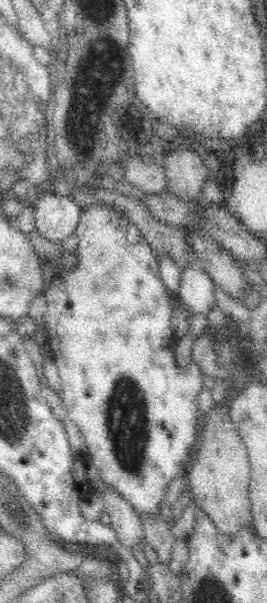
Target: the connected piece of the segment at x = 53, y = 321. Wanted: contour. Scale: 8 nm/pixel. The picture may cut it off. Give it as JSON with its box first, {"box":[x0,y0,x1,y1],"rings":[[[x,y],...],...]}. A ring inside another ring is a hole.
{"box":[42,206,204,516],"rings":[[[92,206],[83,209],[79,219],[79,225],[73,234],[77,241],[75,251],[76,263],[71,270],[56,270],[56,274],[50,286],[42,294],[45,297],[47,311],[44,315],[44,329],[47,331],[48,346],[51,350],[50,357],[55,362],[58,369],[61,391],[58,392],[62,401],[64,422],[67,425],[76,424],[81,432],[87,446],[87,454],[91,462],[98,468],[98,474],[104,485],[112,486],[124,497],[136,512],[140,514],[150,514],[158,516],[158,506],[164,499],[164,487],[171,479],[181,474],[182,463],[190,461],[190,455],[194,451],[197,436],[199,435],[200,420],[197,417],[197,398],[204,388],[203,377],[198,371],[192,369],[181,371],[176,367],[174,357],[175,334],[172,333],[172,313],[174,311],[186,311],[176,293],[170,291],[161,278],[159,270],[159,258],[154,253],[152,246],[145,240],[145,236],[127,218],[110,208],[110,206]]]}

